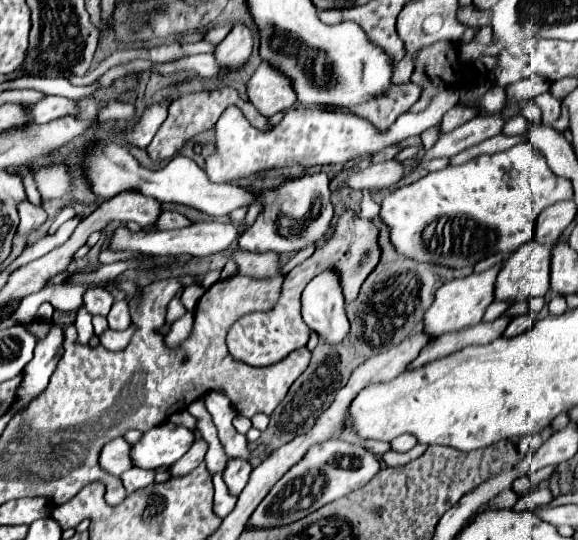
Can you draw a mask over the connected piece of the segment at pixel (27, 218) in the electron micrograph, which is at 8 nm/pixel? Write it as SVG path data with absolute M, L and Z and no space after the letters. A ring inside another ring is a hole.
M29 199L19 203L17 211L19 211L19 217L21 217L19 233L23 233L23 235L29 235L31 231L37 231L45 223L45 219L47 219L45 209L41 205L33 205Z

